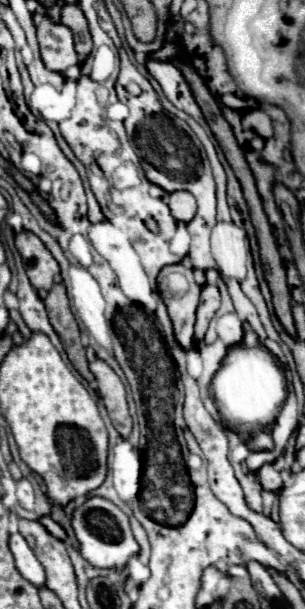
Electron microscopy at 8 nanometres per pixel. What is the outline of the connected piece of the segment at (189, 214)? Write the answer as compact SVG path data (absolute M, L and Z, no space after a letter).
M172 192L168 196L168 208L178 222L190 222L196 216L196 200L190 192Z

